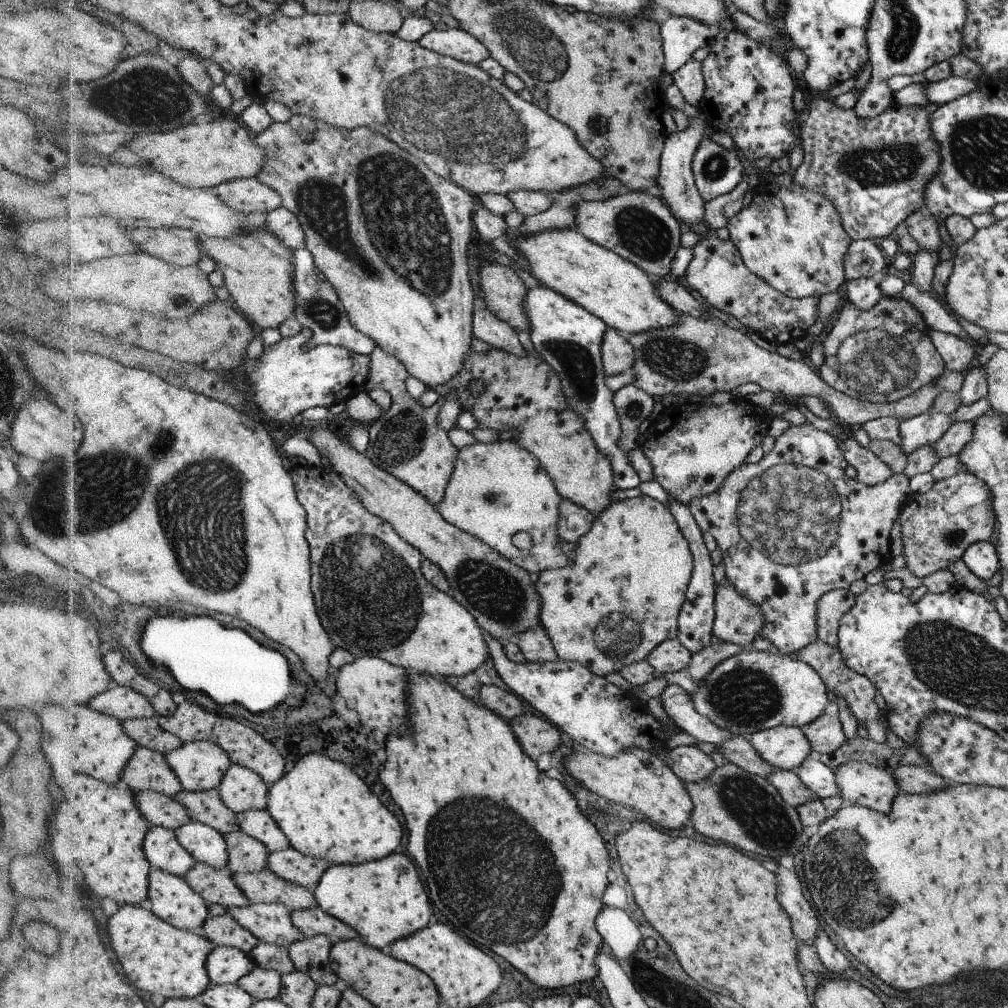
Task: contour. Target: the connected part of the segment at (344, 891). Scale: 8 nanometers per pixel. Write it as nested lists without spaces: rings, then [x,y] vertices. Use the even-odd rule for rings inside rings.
[[[396,852],[359,865],[331,864],[313,892],[321,910],[348,924],[365,946],[377,950],[387,950],[402,938],[426,929],[432,916],[432,906],[416,866]]]

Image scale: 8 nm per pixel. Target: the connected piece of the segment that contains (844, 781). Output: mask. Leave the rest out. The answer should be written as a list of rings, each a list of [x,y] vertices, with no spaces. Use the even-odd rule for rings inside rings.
[[[848,762],[835,770],[840,797],[881,814],[892,812],[901,786],[889,769],[866,762]]]

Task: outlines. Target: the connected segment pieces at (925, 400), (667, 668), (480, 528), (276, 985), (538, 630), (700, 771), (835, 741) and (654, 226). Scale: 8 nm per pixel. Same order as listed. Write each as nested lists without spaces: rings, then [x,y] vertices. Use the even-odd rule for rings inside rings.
[[[681,314],[678,326],[648,330],[642,334],[628,335],[637,360],[634,362],[635,386],[652,397],[662,396],[712,396],[715,392],[728,392],[742,384],[758,384],[764,391],[774,392],[779,399],[789,403],[817,397],[822,400],[842,424],[863,426],[870,420],[888,417],[903,421],[928,413],[936,396],[942,392],[934,382],[922,386],[918,394],[896,399],[895,402],[872,403],[833,390],[818,377],[813,367],[800,360],[781,356],[778,352],[764,350],[750,340],[746,333],[730,328],[718,318],[698,318]]]
[[[677,639],[662,642],[646,659],[656,674],[676,673],[687,669],[693,655]]]
[[[510,439],[491,443],[477,441],[472,446],[462,448],[452,480],[445,491],[445,498],[440,504],[436,504],[435,509],[445,517],[446,522],[453,523],[460,530],[482,539],[488,546],[493,547],[524,570],[529,573],[541,573],[546,569],[559,569],[572,564],[566,552],[557,545],[560,502],[562,496],[553,479],[550,478],[549,472],[542,466],[541,460],[530,450],[524,450],[522,446],[518,446],[518,442]],[[524,531],[530,533],[532,537],[532,548],[526,551],[518,549],[511,543],[514,534]]]
[[[258,967],[249,976],[242,978],[239,983],[256,1001],[264,999],[280,999],[284,987],[284,976],[280,971],[265,970]]]
[[[536,625],[534,629],[528,629],[522,634],[518,633],[515,641],[526,662],[543,663],[559,659],[556,647],[543,626]]]
[[[678,746],[667,750],[666,763],[688,784],[708,779],[716,768],[708,754],[693,746]]]
[[[833,709],[809,725],[802,726],[801,730],[813,744],[815,755],[832,754],[847,741],[839,717]]]
[[[623,191],[606,202],[592,200],[578,204],[574,228],[592,242],[629,259],[654,278],[672,272],[672,264],[681,249],[682,230],[678,220],[661,198],[644,191]]]

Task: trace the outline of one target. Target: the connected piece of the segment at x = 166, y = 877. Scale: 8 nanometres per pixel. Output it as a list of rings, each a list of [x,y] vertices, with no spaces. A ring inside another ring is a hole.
[[[164,870],[151,875],[153,912],[180,929],[204,930],[210,920],[210,904],[190,886],[188,879]]]

